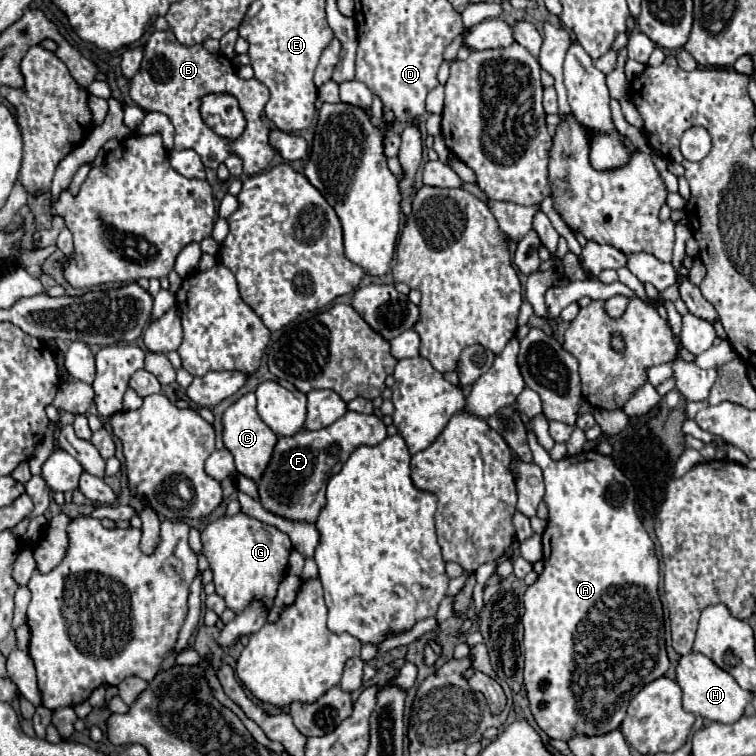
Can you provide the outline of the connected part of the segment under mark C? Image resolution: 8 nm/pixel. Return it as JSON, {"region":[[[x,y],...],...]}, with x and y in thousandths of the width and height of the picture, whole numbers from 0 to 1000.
{"region":[[[336,520],[320,522],[310,536],[304,536],[296,544],[296,549],[294,549],[294,583],[296,583],[296,591],[310,604],[312,623],[341,636],[347,631],[357,604],[360,604],[360,594],[362,594],[368,578],[362,575],[362,570],[357,570],[357,565],[352,565],[352,560],[347,560],[347,554],[341,554]]]}

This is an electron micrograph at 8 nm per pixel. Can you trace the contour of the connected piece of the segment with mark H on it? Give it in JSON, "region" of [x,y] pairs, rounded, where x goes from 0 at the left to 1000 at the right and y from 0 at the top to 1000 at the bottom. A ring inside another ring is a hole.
{"region":[[[929,864],[905,866],[894,882],[894,896],[897,896],[897,906],[905,914],[905,919],[902,919],[905,938],[918,946],[926,946],[929,951],[937,951],[937,954],[974,956],[987,943],[987,935],[995,927],[992,914],[984,914],[966,890],[947,882],[944,874]]]}

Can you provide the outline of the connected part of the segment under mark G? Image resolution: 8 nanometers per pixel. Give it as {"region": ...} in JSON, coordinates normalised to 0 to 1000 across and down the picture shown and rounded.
{"region":[[[315,679],[310,684],[291,684],[265,705],[270,734],[283,758],[286,784],[299,795],[299,803],[312,813],[320,811],[333,795],[347,795],[352,806],[360,803],[368,774],[373,771],[386,729],[384,710],[360,694],[336,684]]]}

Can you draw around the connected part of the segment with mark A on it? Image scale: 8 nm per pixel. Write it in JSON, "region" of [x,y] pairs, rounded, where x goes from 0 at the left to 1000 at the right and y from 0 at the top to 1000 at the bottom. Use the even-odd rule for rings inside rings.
{"region":[[[698,573],[698,586],[706,599],[706,612],[714,615],[720,623],[720,665],[725,671],[725,694],[717,708],[720,718],[720,755],[712,761],[712,766],[698,776],[693,784],[693,813],[690,813],[690,827],[693,827],[693,909],[698,917],[698,930],[701,940],[706,946],[706,954],[712,962],[733,978],[754,980],[759,972],[799,972],[820,962],[823,951],[828,948],[828,935],[833,925],[854,909],[854,903],[862,903],[873,893],[878,893],[886,882],[884,866],[881,866],[881,853],[878,853],[878,819],[876,819],[876,798],[870,790],[870,769],[873,769],[873,745],[868,737],[868,726],[862,713],[857,710],[854,700],[849,697],[841,676],[839,676],[839,644],[833,634],[812,615],[812,610],[802,602],[794,602],[791,597],[770,597],[765,602],[751,602],[743,610],[730,610],[725,597],[712,589],[704,573]]]}

